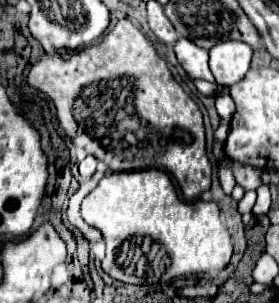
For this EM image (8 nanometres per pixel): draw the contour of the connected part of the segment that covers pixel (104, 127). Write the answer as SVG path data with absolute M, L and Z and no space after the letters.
M120 19L116 27L102 37L100 43L74 51L70 59L62 59L56 53L44 57L30 69L26 81L28 87L38 89L54 103L60 127L68 133L68 137L72 137L74 145L104 161L112 171L146 167L166 169L176 177L186 201L194 201L210 189L212 167L206 157L202 111L196 101L176 83L174 75L170 73L166 61L158 55L152 41L138 27L134 27L132 21Z

